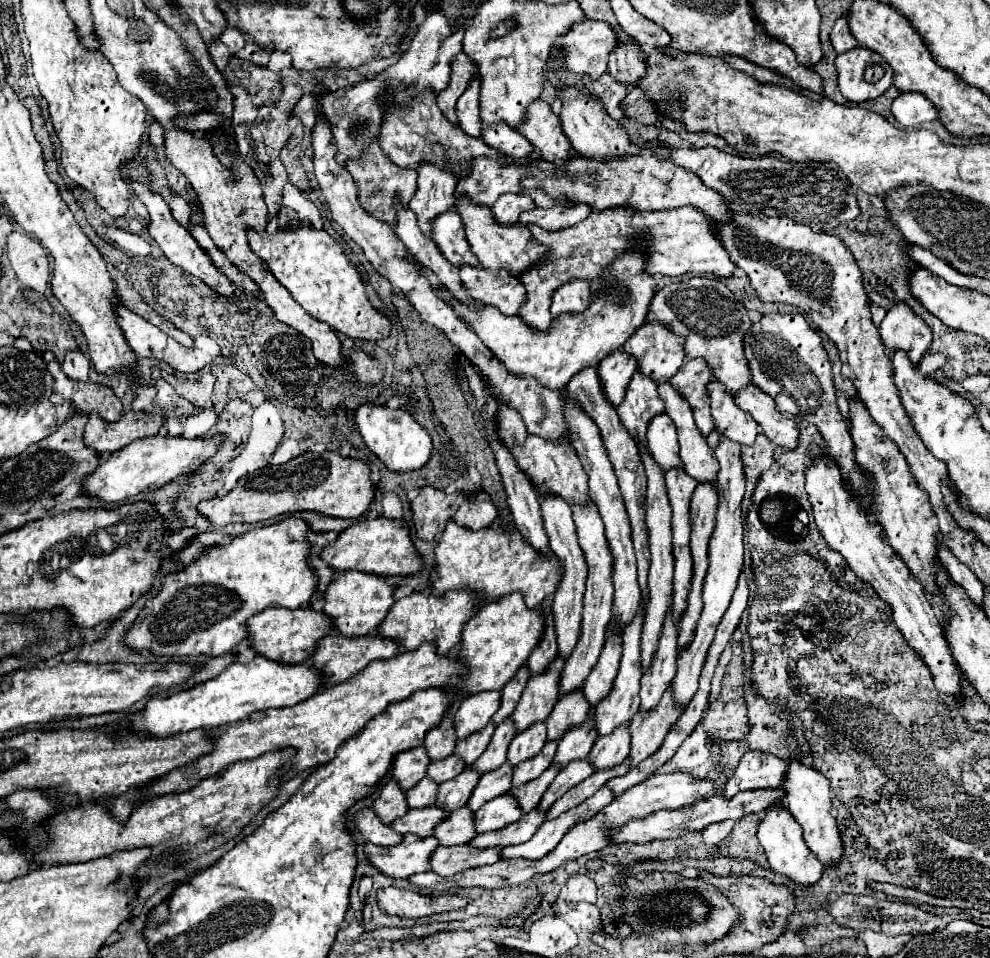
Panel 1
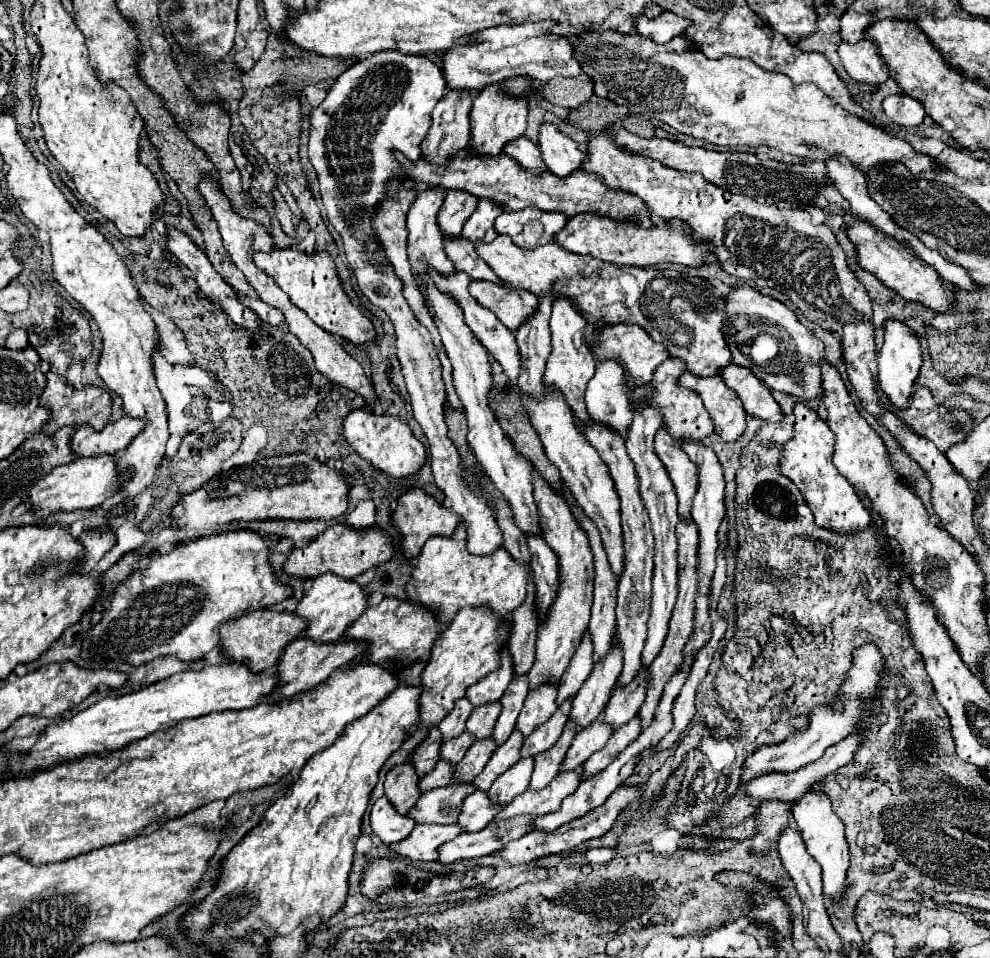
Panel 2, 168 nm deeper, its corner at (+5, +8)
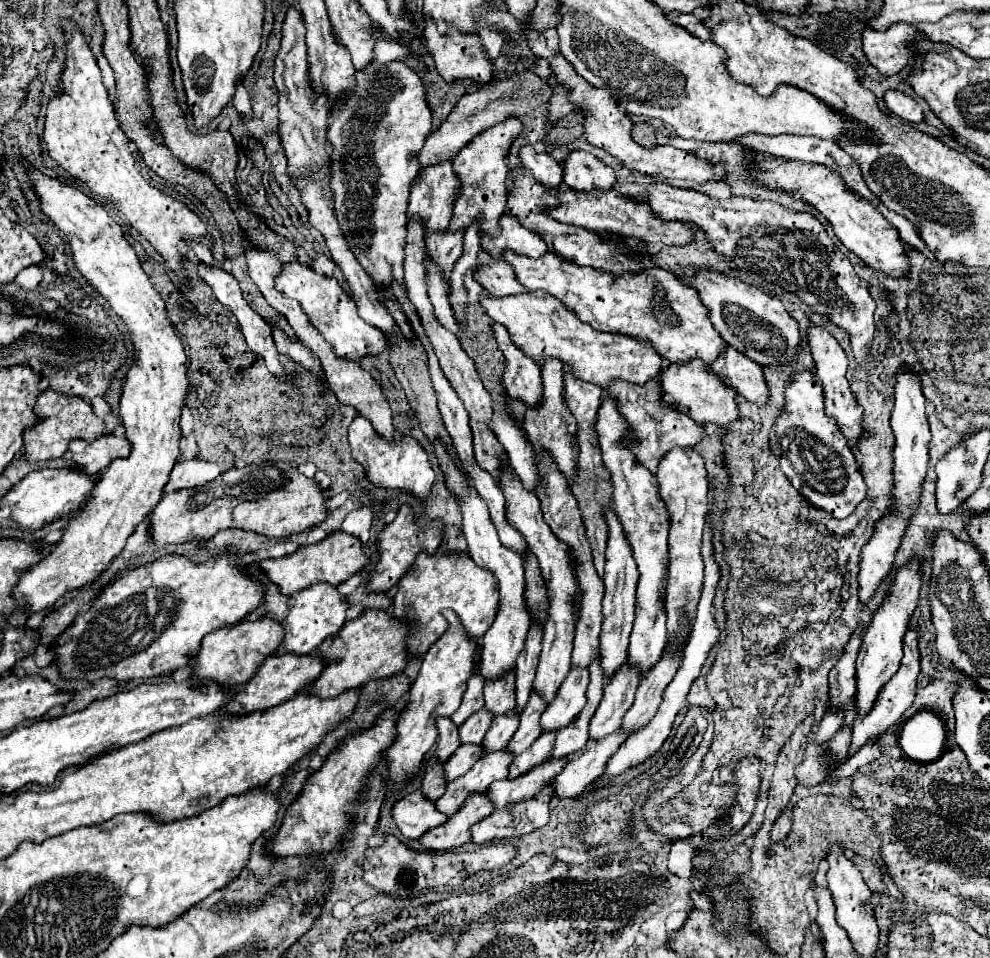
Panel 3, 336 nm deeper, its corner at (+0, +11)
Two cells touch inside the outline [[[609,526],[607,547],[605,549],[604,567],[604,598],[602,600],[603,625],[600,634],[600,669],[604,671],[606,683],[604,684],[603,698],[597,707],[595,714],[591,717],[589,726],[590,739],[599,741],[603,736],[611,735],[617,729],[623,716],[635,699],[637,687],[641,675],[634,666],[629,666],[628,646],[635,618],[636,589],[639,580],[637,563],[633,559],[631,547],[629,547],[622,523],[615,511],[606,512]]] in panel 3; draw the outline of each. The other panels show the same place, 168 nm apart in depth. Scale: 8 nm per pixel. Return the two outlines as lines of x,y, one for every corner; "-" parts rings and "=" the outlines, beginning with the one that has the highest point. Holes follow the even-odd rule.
615,511
606,512
609,526
607,547
605,549
604,567
604,598
602,600
603,625
600,634
600,669
604,671
605,678
615,675
622,664
628,661
628,646
635,618
636,589
639,580
637,563
633,559
622,523
=
627,662
615,671
615,675
606,678
603,698
590,720
590,739
599,741
621,729
623,716
634,702
640,679
636,667

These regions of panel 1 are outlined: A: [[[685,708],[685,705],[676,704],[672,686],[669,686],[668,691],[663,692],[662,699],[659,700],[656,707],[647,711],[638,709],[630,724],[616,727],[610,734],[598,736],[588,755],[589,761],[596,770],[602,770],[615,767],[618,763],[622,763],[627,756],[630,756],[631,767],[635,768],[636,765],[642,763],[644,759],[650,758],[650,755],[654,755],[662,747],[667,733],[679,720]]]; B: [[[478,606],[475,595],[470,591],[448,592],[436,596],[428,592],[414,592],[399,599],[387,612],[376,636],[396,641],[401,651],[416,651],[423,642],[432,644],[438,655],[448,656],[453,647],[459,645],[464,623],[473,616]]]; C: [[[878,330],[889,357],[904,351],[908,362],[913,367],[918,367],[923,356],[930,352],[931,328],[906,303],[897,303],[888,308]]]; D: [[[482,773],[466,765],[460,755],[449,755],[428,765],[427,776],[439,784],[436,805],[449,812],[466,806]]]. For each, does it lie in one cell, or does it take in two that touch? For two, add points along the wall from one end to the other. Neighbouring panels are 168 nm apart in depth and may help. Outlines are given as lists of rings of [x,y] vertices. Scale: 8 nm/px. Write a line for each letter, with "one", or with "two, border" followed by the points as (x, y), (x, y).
A: two, border (630, 724), (630, 740), (629, 755)
B: one
C: one
D: two, border (466, 765), (453, 778), (439, 784)

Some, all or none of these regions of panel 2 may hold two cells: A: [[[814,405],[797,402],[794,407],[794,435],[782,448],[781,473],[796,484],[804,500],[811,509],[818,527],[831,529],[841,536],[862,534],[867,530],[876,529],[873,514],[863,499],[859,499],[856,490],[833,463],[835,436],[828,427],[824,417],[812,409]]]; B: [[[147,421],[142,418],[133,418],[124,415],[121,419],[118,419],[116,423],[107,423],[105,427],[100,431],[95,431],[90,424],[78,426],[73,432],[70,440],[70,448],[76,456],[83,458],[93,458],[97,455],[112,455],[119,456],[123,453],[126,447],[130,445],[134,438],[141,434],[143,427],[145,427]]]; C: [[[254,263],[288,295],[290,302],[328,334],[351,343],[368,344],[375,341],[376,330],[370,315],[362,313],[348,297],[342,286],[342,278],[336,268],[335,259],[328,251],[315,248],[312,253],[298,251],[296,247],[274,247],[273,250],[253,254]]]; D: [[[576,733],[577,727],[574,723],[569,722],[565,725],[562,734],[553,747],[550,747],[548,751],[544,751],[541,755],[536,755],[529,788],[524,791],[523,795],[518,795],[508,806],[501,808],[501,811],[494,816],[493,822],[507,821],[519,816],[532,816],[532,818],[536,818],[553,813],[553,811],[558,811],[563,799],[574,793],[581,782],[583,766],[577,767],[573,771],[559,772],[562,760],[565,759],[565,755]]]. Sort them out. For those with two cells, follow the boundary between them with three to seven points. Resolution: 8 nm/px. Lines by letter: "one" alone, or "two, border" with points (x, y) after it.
A: one
B: one
C: one
D: two, border (558, 771), (550, 782), (542, 788), (538, 790), (528, 788)

